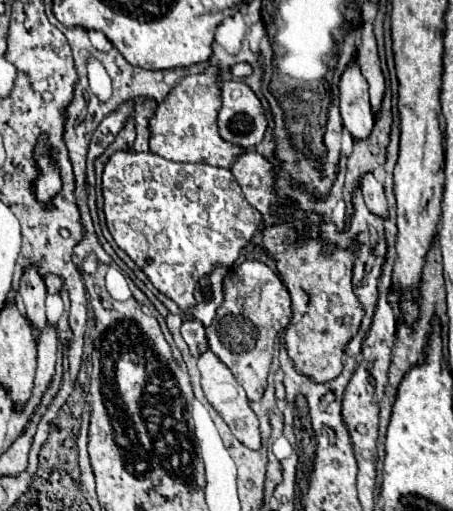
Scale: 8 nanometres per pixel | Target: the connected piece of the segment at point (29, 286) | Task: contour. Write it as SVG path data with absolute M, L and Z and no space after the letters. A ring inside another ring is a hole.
M27 267L21 279L21 289L19 289L21 301L25 305L25 317L41 333L41 329L47 325L45 319L45 283L43 277L37 273L37 267Z

